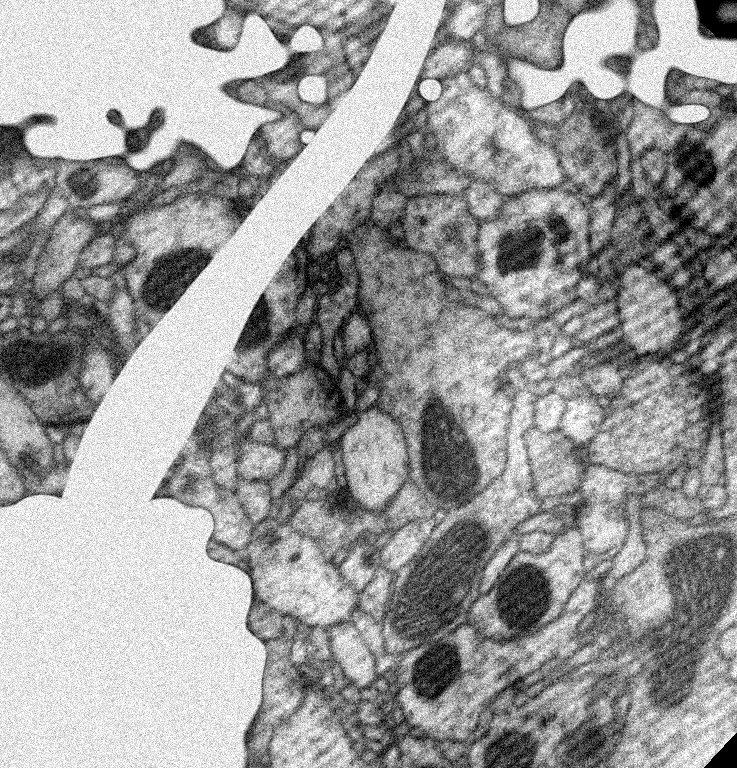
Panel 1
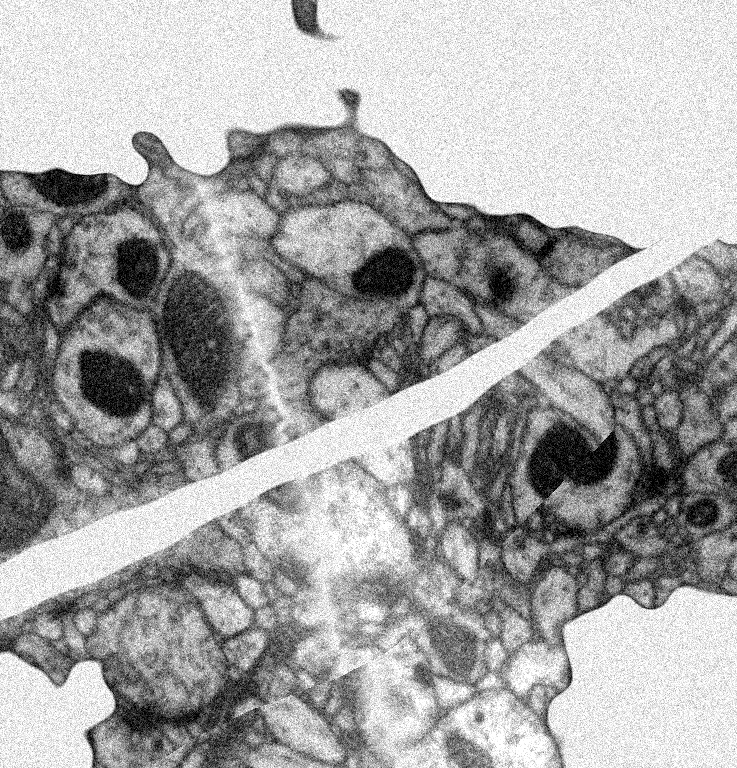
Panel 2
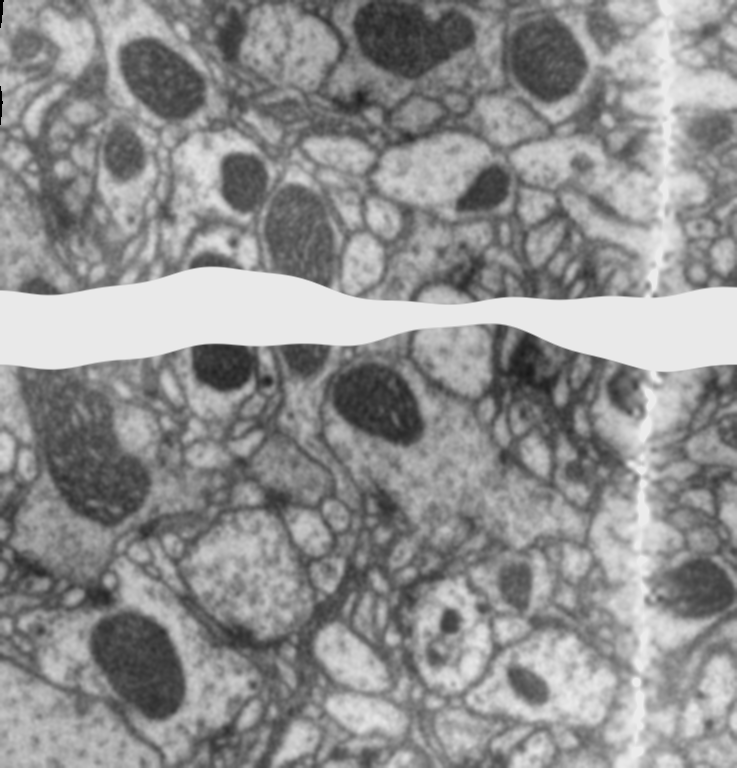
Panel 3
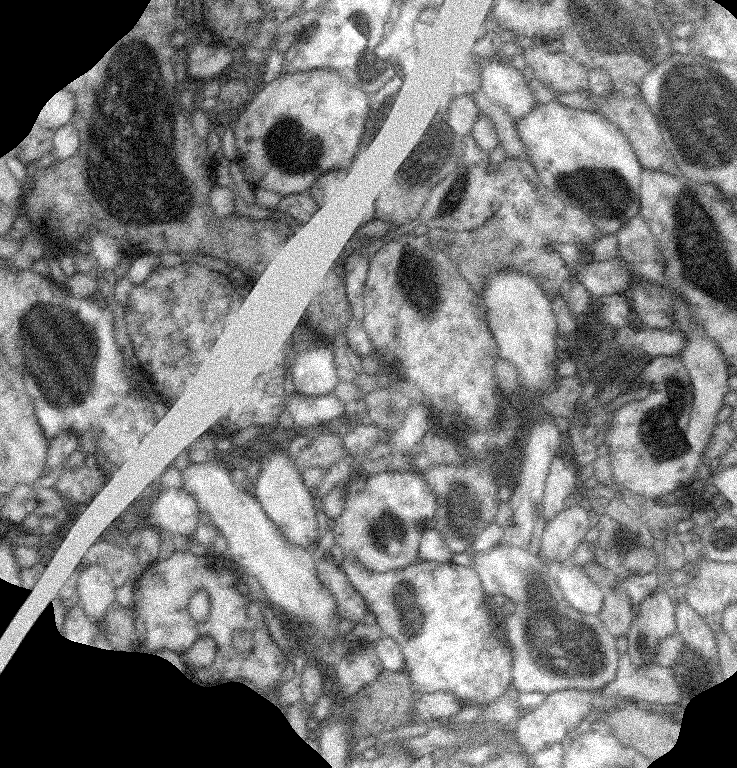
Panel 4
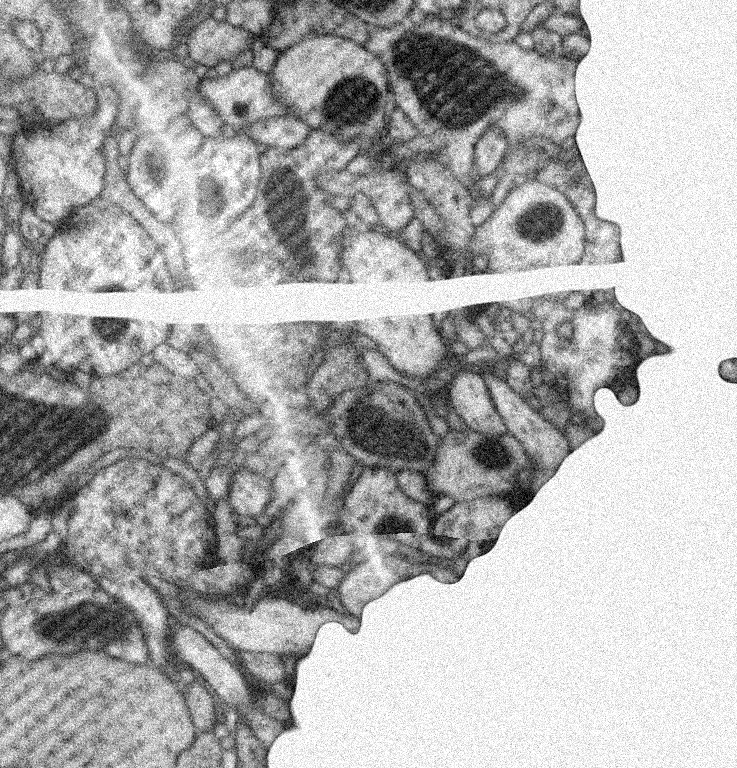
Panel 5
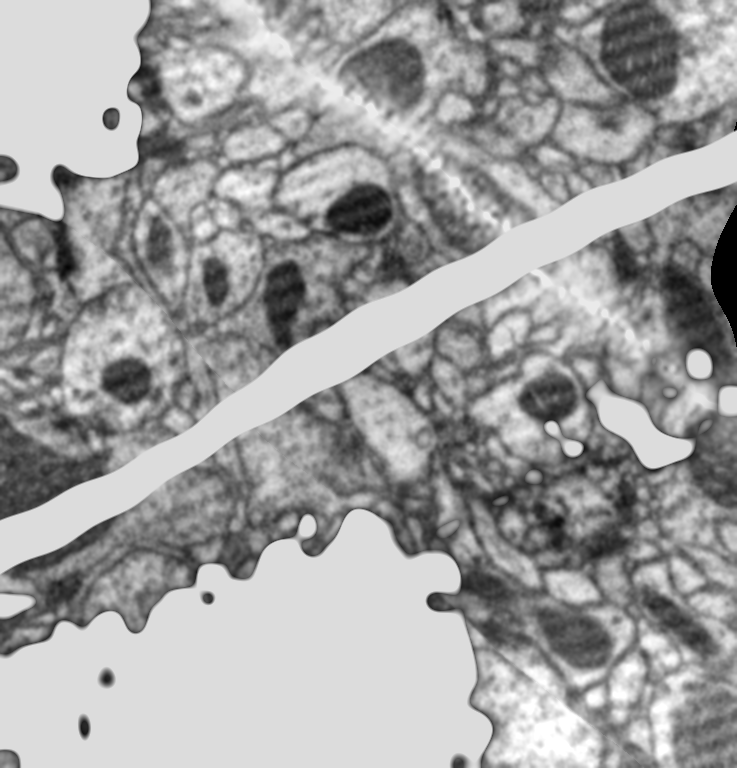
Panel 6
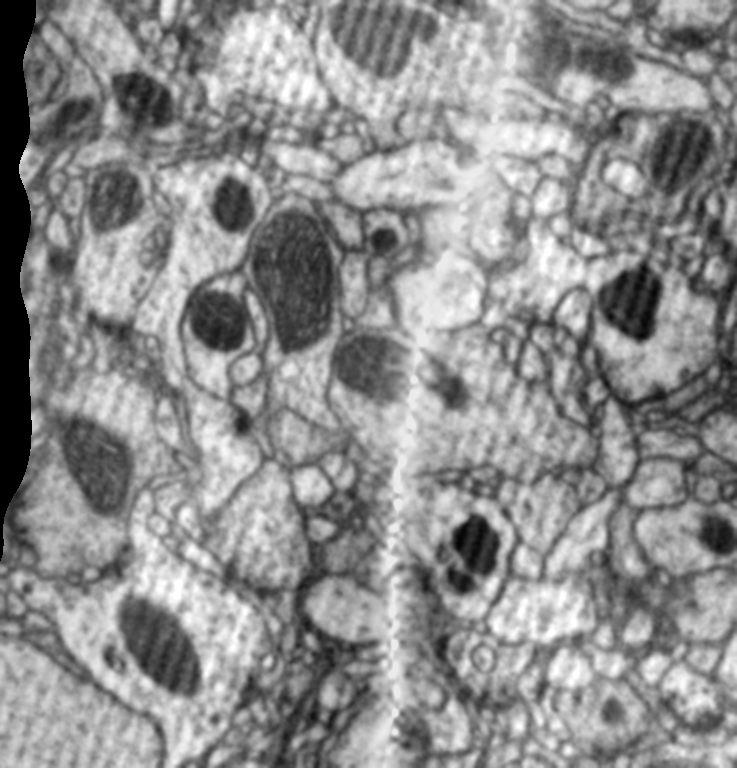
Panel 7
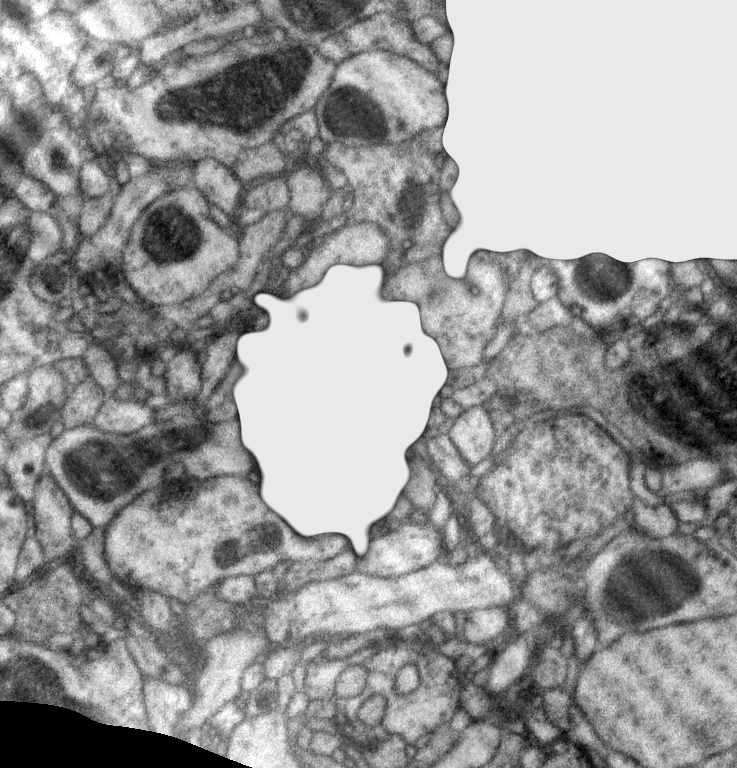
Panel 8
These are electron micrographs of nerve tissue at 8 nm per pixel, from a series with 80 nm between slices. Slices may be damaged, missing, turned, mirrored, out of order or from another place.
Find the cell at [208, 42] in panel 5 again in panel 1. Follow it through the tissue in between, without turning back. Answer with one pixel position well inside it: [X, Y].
[265, 622]

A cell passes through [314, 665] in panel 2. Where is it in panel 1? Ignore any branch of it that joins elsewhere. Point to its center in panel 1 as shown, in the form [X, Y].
[436, 374]

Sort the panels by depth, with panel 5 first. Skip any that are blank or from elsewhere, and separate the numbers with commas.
5, 6, 8, 4, 2, 3, 1, 7

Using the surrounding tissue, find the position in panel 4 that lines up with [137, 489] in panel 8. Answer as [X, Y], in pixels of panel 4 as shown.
[520, 636]

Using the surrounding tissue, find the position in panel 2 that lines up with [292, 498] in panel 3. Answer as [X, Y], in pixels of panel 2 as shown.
[209, 575]

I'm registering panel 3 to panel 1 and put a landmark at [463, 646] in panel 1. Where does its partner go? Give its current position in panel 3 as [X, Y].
[237, 214]

